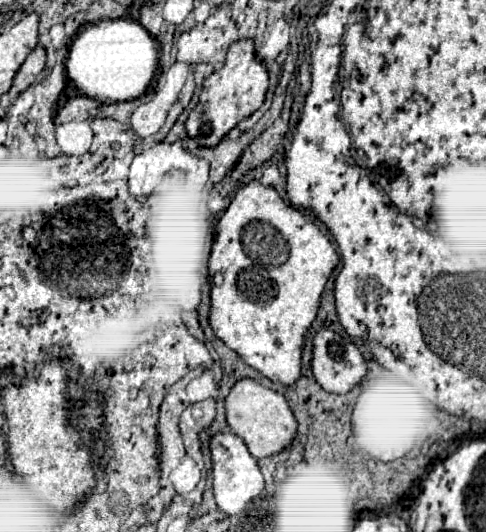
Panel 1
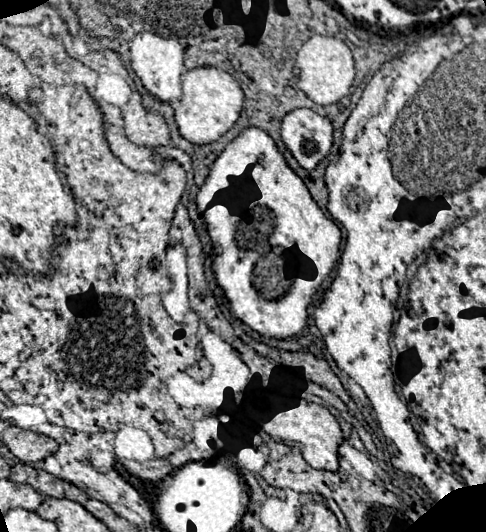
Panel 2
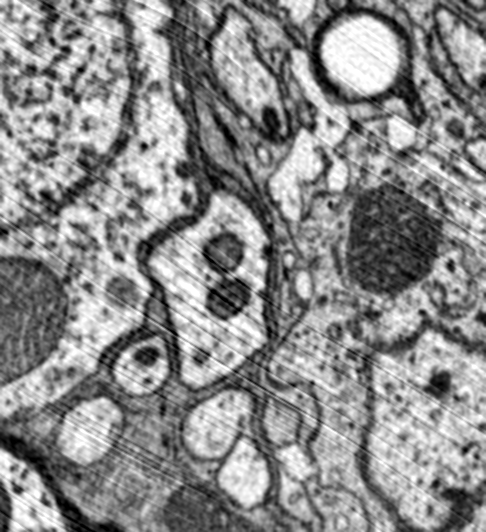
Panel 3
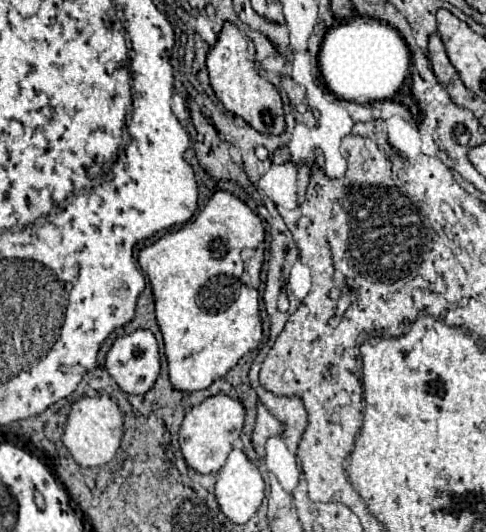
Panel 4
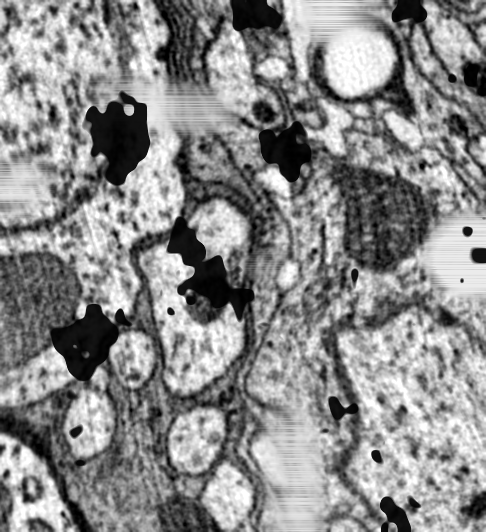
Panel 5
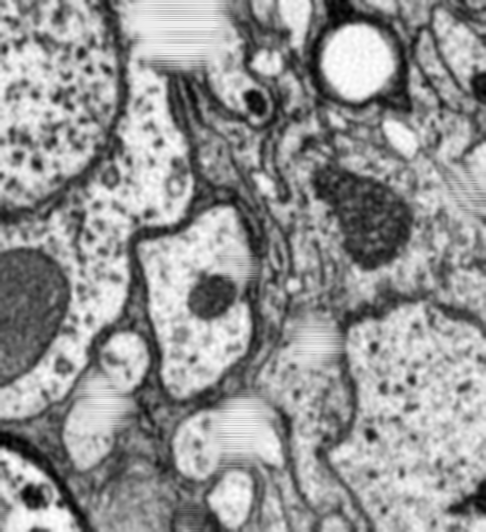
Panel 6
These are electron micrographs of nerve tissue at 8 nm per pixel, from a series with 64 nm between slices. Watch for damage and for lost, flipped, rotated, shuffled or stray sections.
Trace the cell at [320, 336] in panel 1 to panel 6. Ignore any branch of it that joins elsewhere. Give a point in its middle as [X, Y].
[126, 358]

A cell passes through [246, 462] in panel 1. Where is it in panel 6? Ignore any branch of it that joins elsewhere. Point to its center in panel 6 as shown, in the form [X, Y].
[231, 499]

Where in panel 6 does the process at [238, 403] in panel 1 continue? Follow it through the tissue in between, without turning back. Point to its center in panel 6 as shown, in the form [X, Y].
[198, 447]

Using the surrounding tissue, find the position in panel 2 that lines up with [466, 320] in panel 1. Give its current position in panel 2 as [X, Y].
[430, 145]

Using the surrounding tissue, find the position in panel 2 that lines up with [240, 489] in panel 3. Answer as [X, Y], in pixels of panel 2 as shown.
[157, 42]

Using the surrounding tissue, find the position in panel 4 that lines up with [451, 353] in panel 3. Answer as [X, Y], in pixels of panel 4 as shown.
[448, 352]

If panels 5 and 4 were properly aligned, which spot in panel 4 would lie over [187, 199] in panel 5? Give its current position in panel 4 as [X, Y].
[198, 196]

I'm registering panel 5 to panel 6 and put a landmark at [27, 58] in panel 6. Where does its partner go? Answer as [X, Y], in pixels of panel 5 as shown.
[23, 42]

